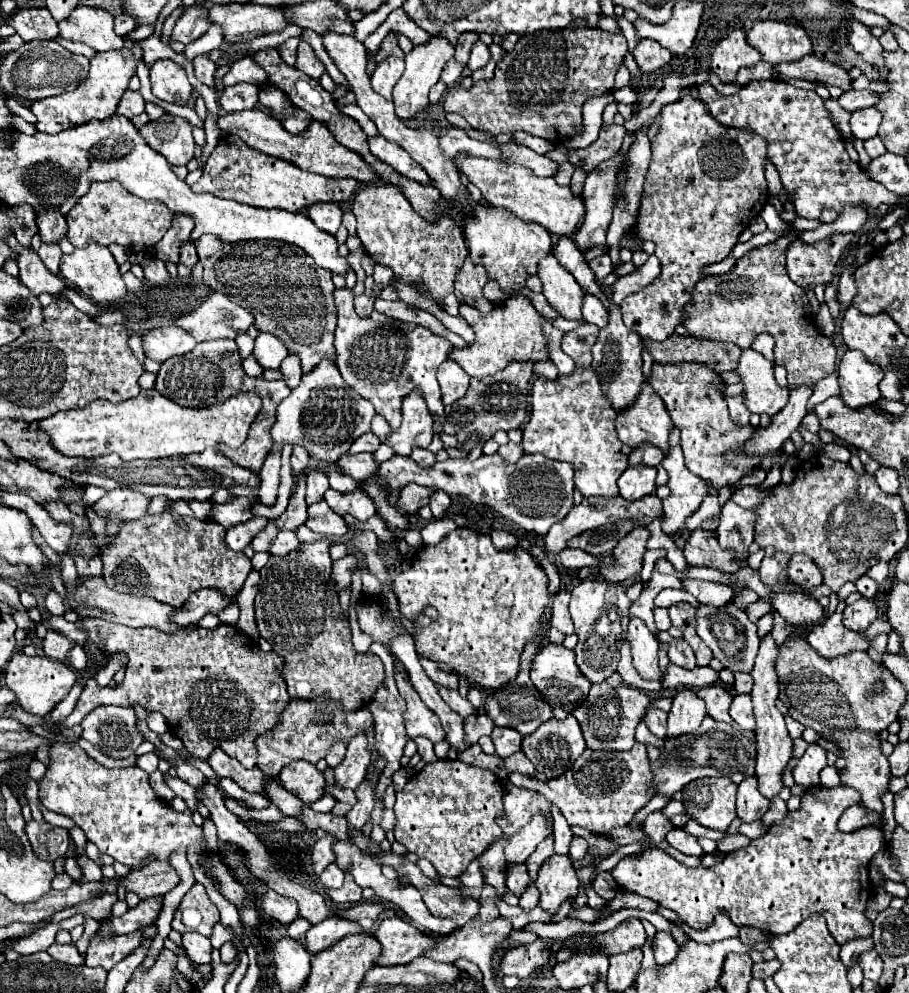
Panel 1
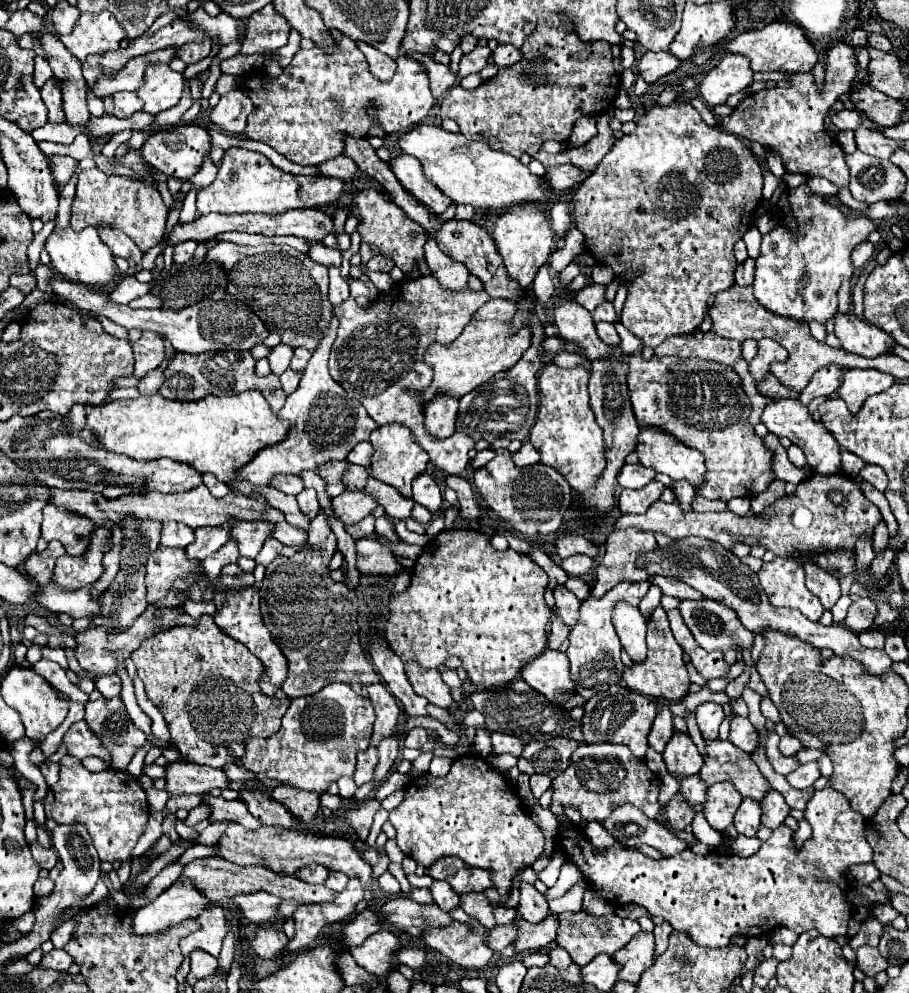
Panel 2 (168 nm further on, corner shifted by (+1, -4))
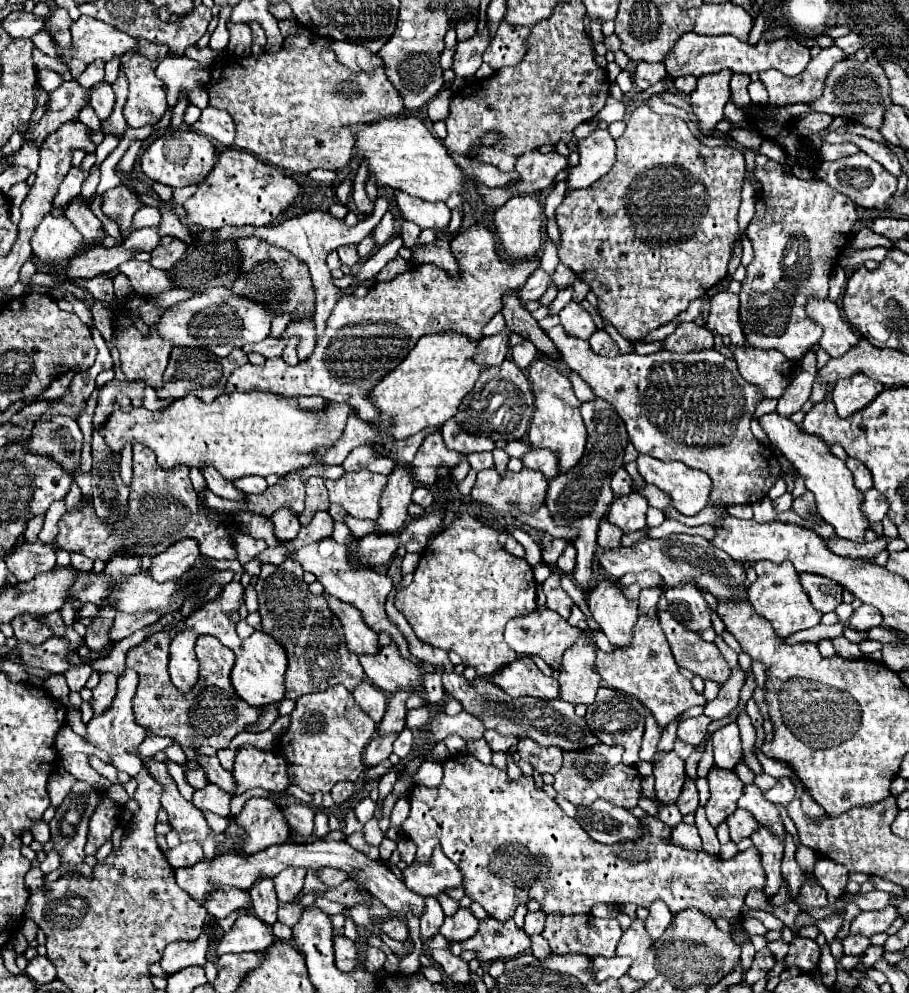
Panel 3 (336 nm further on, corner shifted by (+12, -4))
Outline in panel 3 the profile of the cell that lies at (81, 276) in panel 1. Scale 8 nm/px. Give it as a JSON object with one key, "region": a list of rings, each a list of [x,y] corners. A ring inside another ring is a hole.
{"region":[[[47,214],[31,238],[33,254],[49,268],[65,268],[81,254],[83,246],[83,236],[65,216],[53,218]]]}

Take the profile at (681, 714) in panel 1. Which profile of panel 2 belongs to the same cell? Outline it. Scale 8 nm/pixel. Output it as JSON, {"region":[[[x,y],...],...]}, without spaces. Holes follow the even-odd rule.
{"region":[[[676,732],[674,738],[668,742],[666,750],[662,752],[666,768],[672,776],[692,776],[698,774],[702,768],[702,756],[694,746],[688,734]]]}

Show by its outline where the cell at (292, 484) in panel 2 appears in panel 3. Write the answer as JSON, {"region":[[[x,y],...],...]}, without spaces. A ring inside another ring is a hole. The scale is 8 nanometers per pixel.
{"region":[[[245,476],[245,482],[235,482],[235,486],[247,494],[259,494],[267,488],[267,480],[263,476]]]}

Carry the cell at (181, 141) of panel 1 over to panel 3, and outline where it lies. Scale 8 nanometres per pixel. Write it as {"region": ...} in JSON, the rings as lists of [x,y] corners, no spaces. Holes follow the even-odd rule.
{"region":[[[175,130],[169,132],[169,136],[159,136],[141,154],[141,170],[145,172],[145,176],[151,178],[153,182],[161,182],[171,188],[199,184],[213,166],[215,166],[215,148],[211,140],[191,130]]]}

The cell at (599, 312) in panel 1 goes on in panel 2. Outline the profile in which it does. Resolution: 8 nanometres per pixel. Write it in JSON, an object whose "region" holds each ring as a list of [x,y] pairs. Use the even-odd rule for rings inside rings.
{"region":[[[600,322],[600,324],[596,324],[596,330],[598,330],[598,336],[600,336],[600,340],[602,340],[604,344],[608,344],[608,346],[620,344],[620,336],[618,336],[614,324],[608,324],[608,322],[602,324],[602,322]]]}

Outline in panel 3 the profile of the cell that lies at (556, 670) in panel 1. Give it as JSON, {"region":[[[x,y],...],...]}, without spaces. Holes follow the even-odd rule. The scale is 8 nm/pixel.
{"region":[[[517,658],[495,674],[493,682],[501,686],[509,696],[535,696],[541,700],[559,698],[559,682],[553,676],[545,676],[533,658]]]}

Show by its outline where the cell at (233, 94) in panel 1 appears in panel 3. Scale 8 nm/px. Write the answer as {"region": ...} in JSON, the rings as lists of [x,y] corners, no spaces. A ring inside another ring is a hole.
{"region":[[[207,106],[201,112],[201,118],[191,128],[197,134],[209,136],[209,138],[213,138],[221,144],[227,144],[227,146],[231,146],[233,138],[235,138],[235,124],[233,124],[231,116],[225,110],[219,110],[213,106]]]}

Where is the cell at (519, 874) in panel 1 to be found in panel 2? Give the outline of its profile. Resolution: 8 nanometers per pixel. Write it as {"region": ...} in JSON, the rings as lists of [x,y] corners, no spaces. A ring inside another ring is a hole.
{"region":[[[522,884],[518,912],[530,924],[538,924],[538,922],[548,918],[548,902],[544,900],[544,896],[532,884]]]}

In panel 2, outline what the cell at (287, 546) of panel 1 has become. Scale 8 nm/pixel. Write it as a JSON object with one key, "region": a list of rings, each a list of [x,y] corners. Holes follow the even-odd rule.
{"region":[[[268,538],[268,540],[264,542],[264,546],[262,546],[262,550],[260,550],[258,556],[256,556],[256,564],[268,566],[268,564],[276,558],[276,554],[278,554],[280,548],[282,548],[282,544],[280,544],[276,538]]]}

